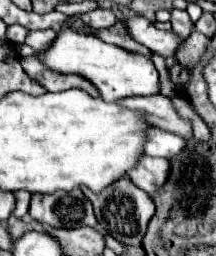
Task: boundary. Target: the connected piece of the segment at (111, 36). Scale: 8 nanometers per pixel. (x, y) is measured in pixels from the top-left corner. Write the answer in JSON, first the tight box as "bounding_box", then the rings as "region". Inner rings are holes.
{"bounding_box":[95,20,153,58],"region":[[[119,20],[119,22],[115,22],[109,30],[101,30],[101,32],[95,32],[95,36],[97,38],[101,38],[103,42],[111,42],[111,44],[115,44],[115,46],[123,46],[125,50],[129,50],[129,52],[133,52],[133,54],[145,54],[147,58],[151,58],[153,54],[151,54],[151,50],[147,50],[145,46],[141,46],[141,44],[137,44],[135,40],[131,40],[129,38],[129,34],[125,32],[125,26],[123,26],[123,22]]]}

